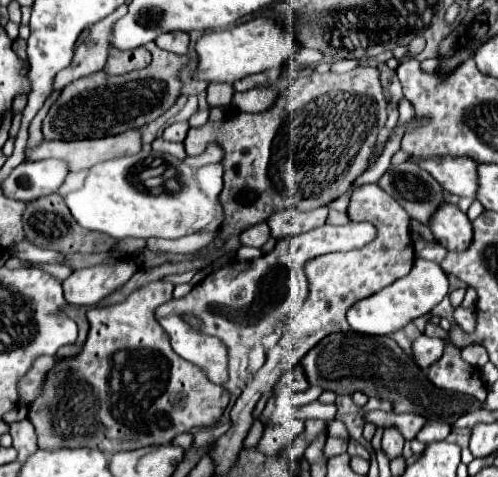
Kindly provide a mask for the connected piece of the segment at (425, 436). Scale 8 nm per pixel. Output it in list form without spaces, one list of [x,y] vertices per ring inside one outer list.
[[[427,422],[419,432],[417,432],[417,440],[423,444],[431,444],[431,442],[439,442],[445,440],[451,434],[451,426],[445,422]]]

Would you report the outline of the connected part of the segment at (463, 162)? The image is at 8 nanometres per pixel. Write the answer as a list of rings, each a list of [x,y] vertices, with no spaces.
[[[441,156],[429,158],[419,162],[437,182],[451,194],[475,198],[479,190],[479,176],[477,176],[477,162],[471,158],[455,158],[455,156]]]

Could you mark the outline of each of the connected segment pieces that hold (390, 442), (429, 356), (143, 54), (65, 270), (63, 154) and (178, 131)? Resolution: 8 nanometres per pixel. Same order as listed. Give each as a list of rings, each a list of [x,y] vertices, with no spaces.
[[[395,426],[385,428],[385,432],[383,432],[383,444],[381,446],[387,452],[389,460],[399,456],[403,452],[403,444],[405,444],[405,440],[401,438],[401,434],[399,434],[399,430]]]
[[[419,336],[413,342],[413,354],[415,354],[415,362],[421,368],[431,366],[433,362],[437,362],[437,358],[441,358],[443,354],[443,340],[441,338],[427,338],[427,336]]]
[[[113,48],[109,52],[109,60],[105,64],[105,72],[109,74],[127,74],[131,70],[145,68],[151,62],[151,54],[147,48],[133,48],[133,50],[119,50]]]
[[[47,264],[47,268],[45,270],[49,270],[57,280],[67,280],[71,274],[73,274],[73,270],[69,268],[69,266],[59,266],[59,264]]]
[[[129,130],[119,136],[107,136],[97,140],[43,140],[35,148],[25,148],[25,160],[37,162],[47,158],[59,158],[67,162],[69,172],[87,170],[89,166],[115,158],[137,154],[141,150],[141,136],[139,130]]]
[[[175,122],[175,124],[171,124],[171,126],[165,128],[163,138],[171,140],[171,142],[183,142],[185,136],[187,136],[187,132],[189,132],[189,124],[187,122]]]

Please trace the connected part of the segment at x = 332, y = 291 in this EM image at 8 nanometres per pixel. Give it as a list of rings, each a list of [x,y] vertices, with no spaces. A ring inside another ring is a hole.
[[[367,184],[359,188],[349,202],[347,214],[351,220],[369,220],[377,226],[379,234],[377,238],[361,248],[361,250],[351,250],[351,252],[333,252],[333,254],[321,254],[317,258],[307,260],[305,264],[305,274],[311,284],[309,300],[305,306],[293,316],[295,326],[285,326],[283,338],[277,342],[275,350],[269,350],[269,362],[277,370],[285,370],[295,366],[321,338],[333,332],[347,332],[347,320],[345,312],[353,302],[367,298],[381,288],[393,284],[395,280],[407,276],[413,268],[415,260],[415,250],[413,250],[413,240],[409,234],[409,214],[399,206],[397,200],[393,200],[385,190],[381,190],[379,184]]]

